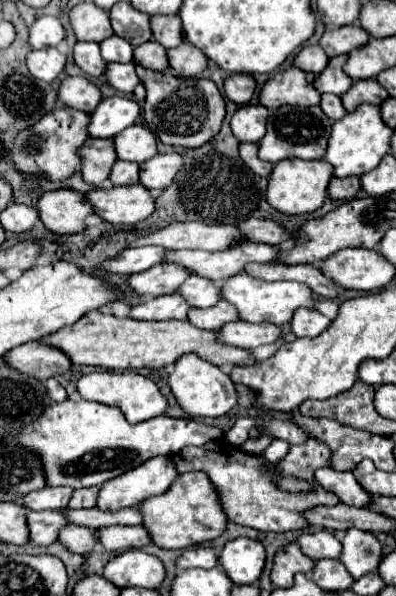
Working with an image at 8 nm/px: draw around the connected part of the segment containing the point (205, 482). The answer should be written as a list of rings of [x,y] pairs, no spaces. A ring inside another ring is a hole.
[[[203,471],[179,475],[167,493],[145,499],[145,503],[141,503],[141,513],[143,525],[147,527],[153,543],[163,549],[187,549],[213,541],[223,535],[227,527],[227,517],[221,511],[217,489],[209,483],[209,477]]]

